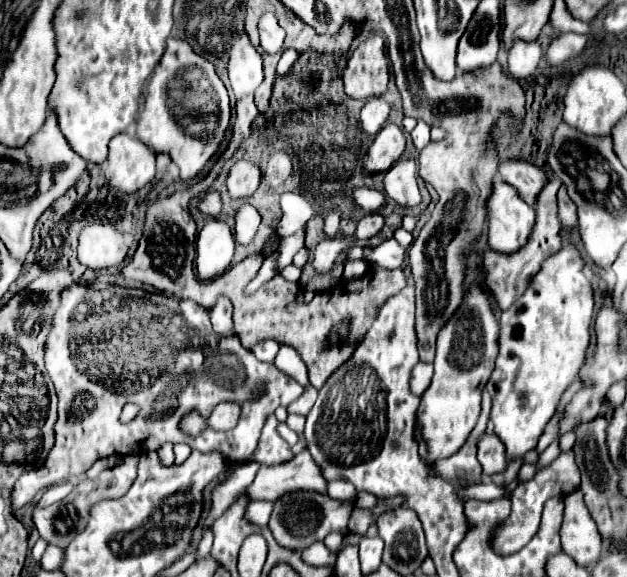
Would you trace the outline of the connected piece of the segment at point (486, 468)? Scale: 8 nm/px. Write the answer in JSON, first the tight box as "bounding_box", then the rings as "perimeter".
{"bounding_box":[477,433,507,475],"perimeter":[[[483,433],[477,439],[477,459],[479,459],[485,475],[505,471],[507,461],[505,461],[505,447],[501,445],[501,439],[497,435]]]}

